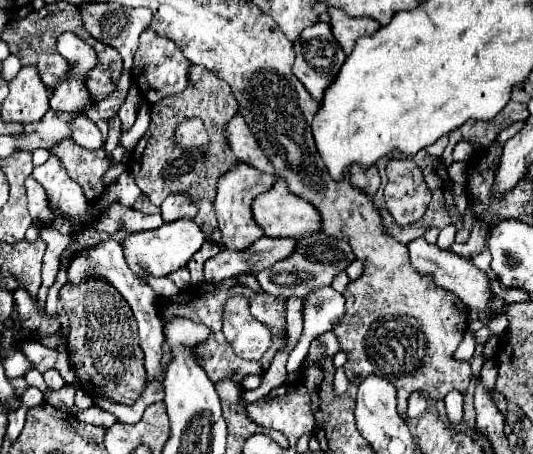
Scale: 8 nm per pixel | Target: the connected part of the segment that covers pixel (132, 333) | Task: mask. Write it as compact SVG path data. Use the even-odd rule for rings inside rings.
M95 279L83 281L79 287L65 283L59 291L59 299L69 317L69 363L77 373L81 389L91 397L107 397L121 405L133 405L147 383L143 375L143 351L139 351L137 323L127 301L113 287Z

